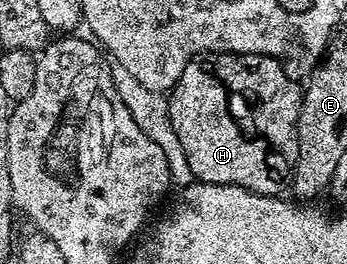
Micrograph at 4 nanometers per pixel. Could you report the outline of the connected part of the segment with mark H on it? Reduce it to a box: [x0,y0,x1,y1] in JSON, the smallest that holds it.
[167,60,280,195]

